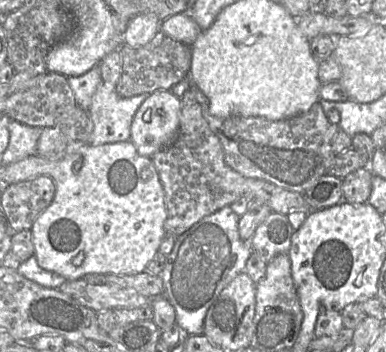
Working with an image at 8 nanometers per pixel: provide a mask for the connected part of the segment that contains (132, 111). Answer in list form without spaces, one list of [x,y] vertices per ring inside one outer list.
[[[100,84],[88,111],[93,122],[90,144],[100,146],[129,141],[133,118],[149,95],[144,93],[123,98],[117,94],[116,86]]]

